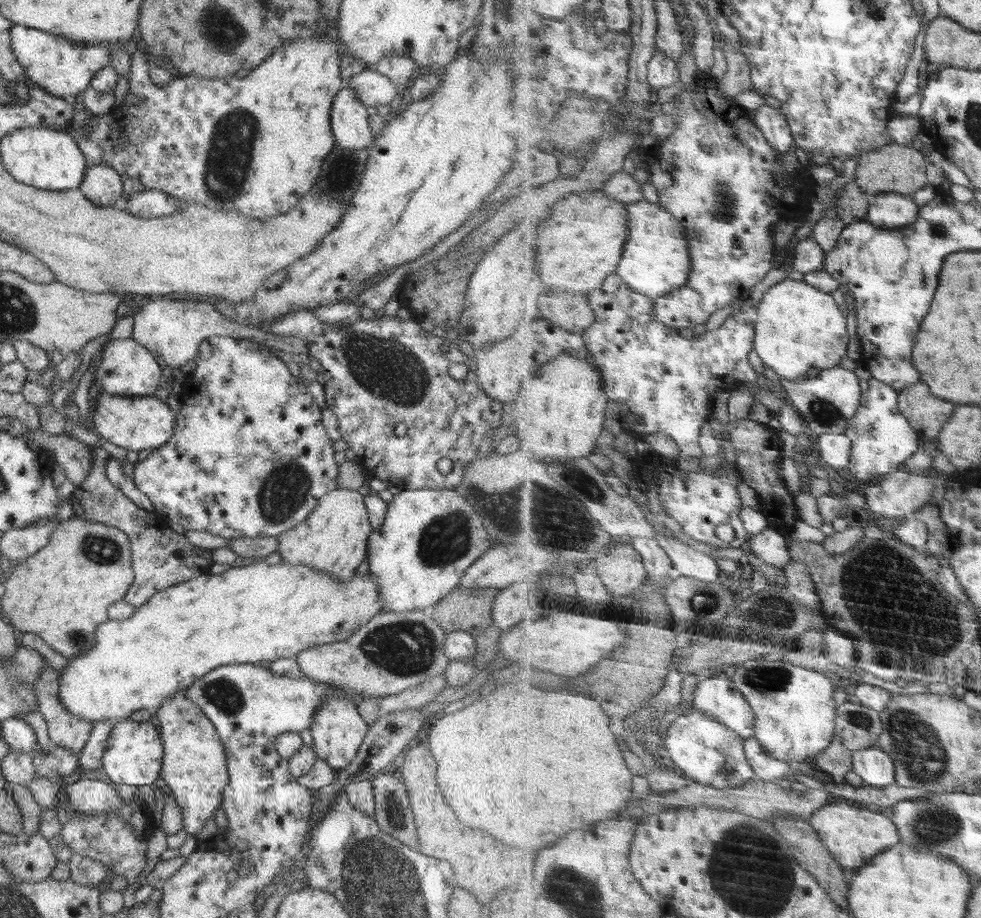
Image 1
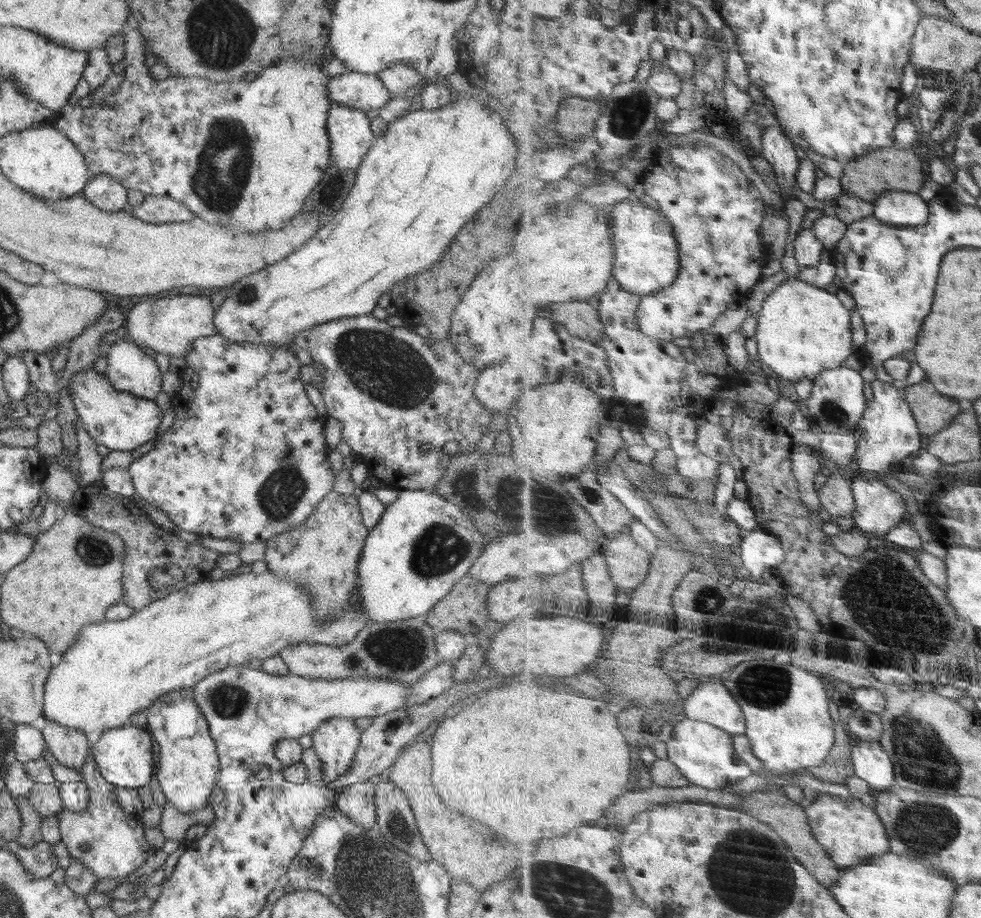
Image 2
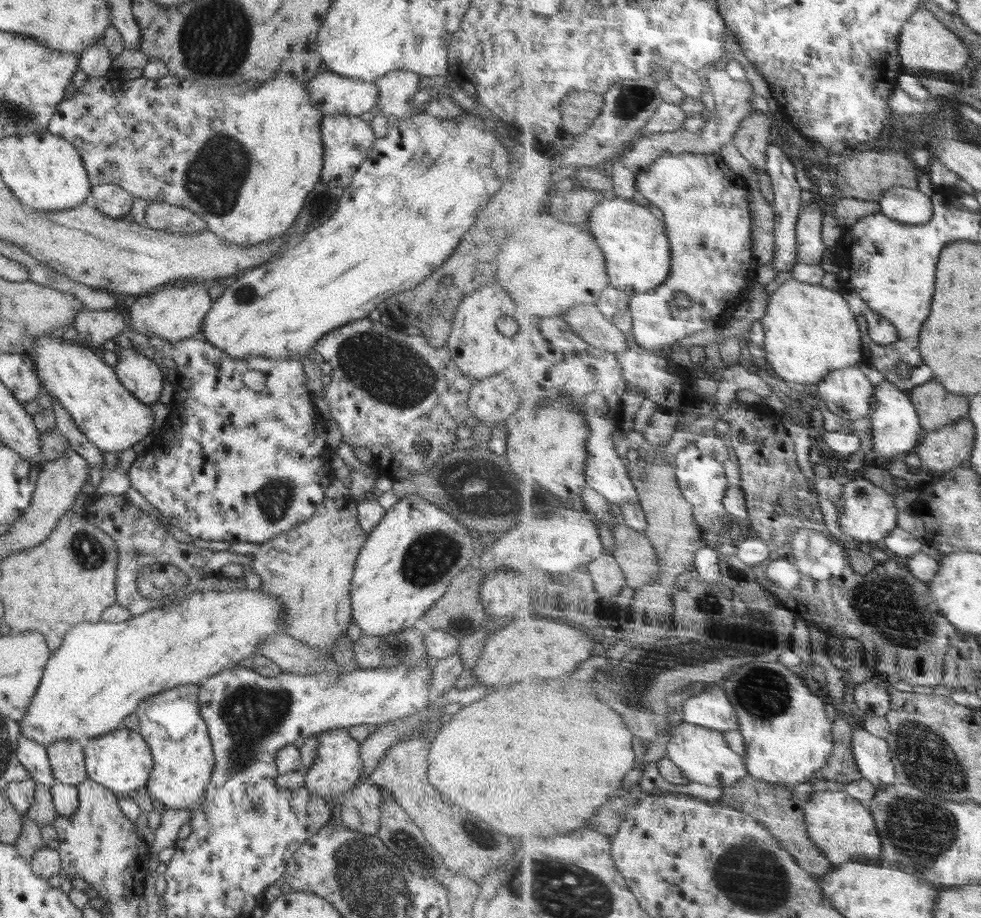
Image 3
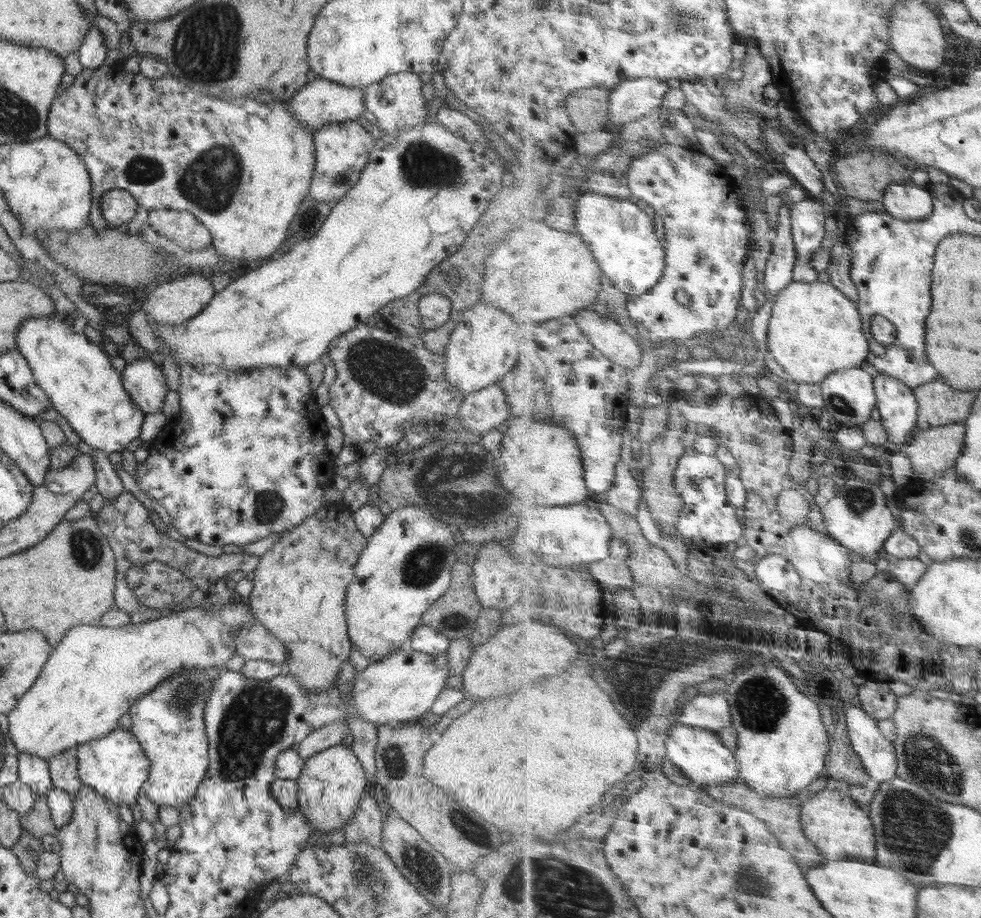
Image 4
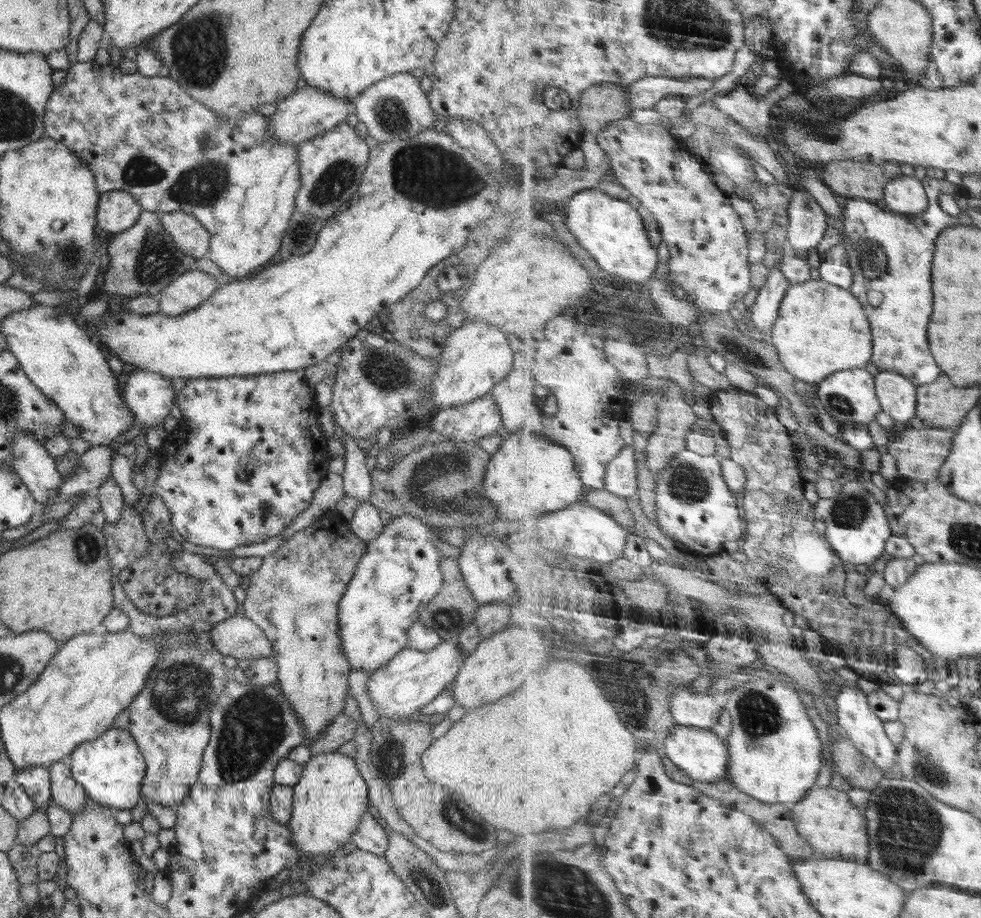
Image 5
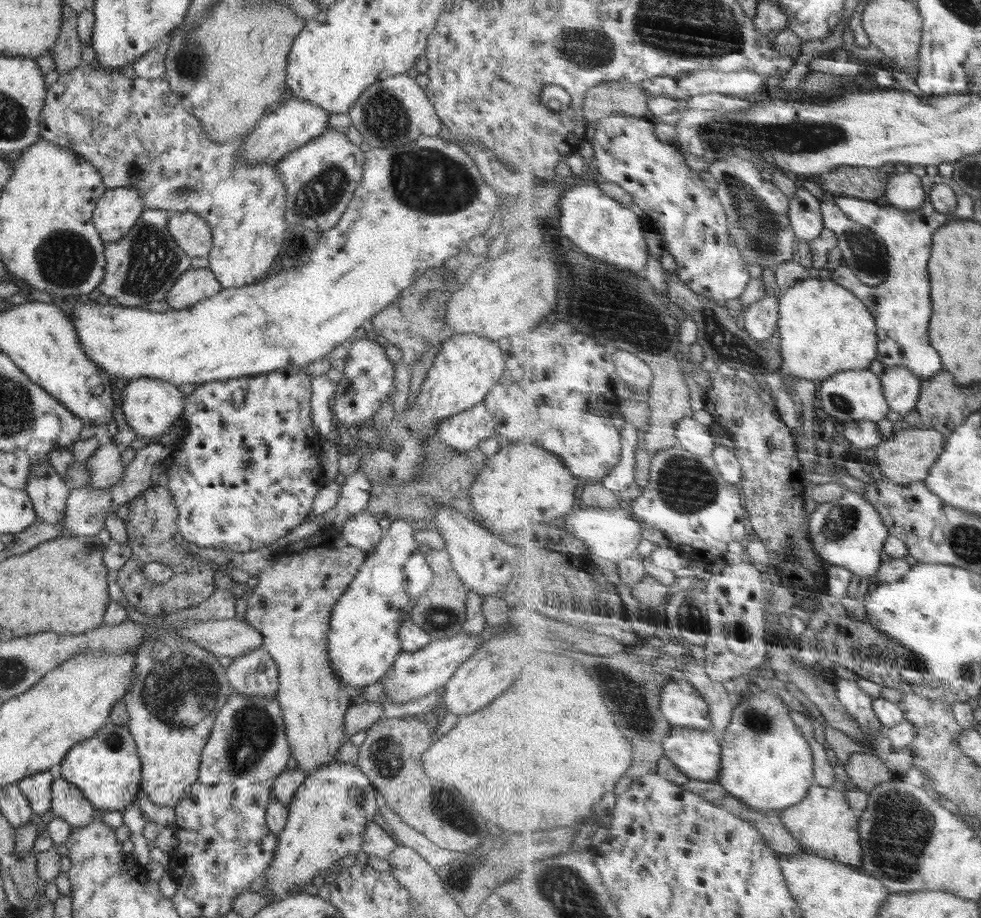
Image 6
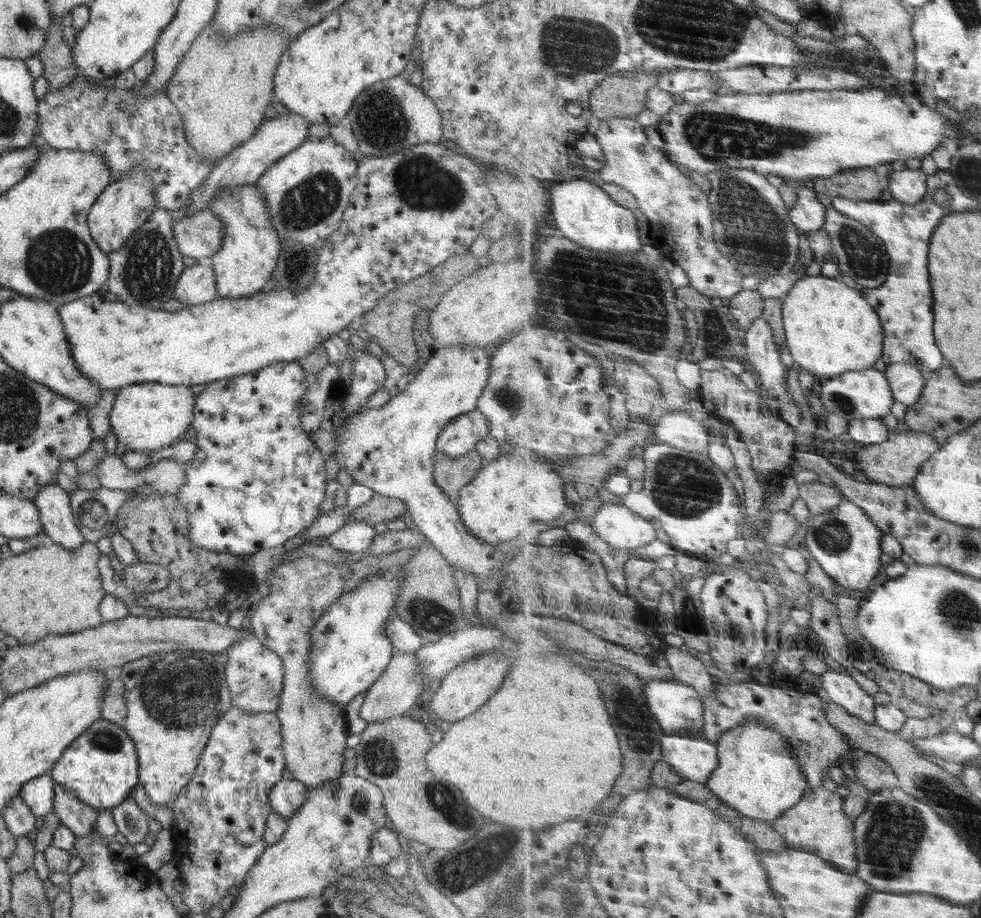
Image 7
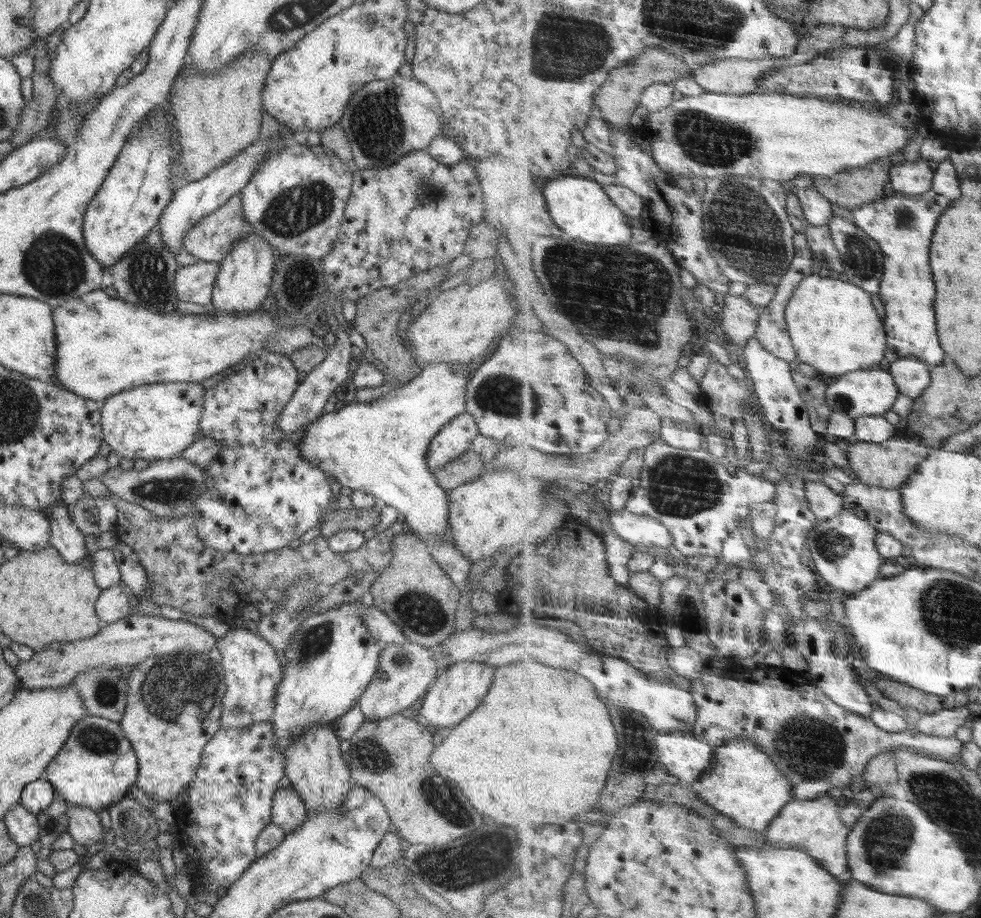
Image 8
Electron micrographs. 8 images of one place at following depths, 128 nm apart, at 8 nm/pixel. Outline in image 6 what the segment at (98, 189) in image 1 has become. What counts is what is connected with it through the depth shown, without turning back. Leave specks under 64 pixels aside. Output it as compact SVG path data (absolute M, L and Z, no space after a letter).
M132 188L107 189L100 196L92 219L102 243L121 240L144 210L143 196Z

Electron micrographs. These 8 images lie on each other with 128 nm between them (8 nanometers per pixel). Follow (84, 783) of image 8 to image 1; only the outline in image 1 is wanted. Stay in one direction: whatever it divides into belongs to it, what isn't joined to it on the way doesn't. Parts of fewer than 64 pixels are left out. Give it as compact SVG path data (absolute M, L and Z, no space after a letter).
M128 718L125 722L117 723L113 733L106 742L106 750L102 756L102 764L109 778L118 784L134 787L152 785L160 777L164 745L161 731L150 721L134 722Z

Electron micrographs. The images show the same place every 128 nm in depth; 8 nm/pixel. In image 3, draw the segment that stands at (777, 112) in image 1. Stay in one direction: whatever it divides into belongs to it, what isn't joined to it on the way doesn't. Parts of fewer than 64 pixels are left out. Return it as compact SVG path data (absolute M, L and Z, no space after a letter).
M778 142L770 145L768 167L768 173L773 179L775 188L774 208L777 215L775 233L777 234L778 251L772 266L778 273L792 272L798 264L797 224L800 214L802 214L805 208L803 200L805 189L802 188L798 179L798 164L794 164L794 160L788 156L788 152Z

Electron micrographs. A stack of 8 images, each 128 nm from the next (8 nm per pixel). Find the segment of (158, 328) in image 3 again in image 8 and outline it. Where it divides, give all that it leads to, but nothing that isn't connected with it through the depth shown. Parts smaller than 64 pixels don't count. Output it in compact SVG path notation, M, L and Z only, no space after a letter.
M198 261L181 266L174 276L175 294L178 301L195 302L202 306L212 303L212 292L220 266L218 263Z

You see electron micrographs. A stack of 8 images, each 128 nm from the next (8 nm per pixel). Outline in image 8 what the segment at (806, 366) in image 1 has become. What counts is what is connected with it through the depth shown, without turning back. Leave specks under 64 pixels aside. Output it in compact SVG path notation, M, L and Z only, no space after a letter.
M819 273L804 279L796 289L787 309L790 334L799 359L812 364L819 375L827 374L839 378L854 371L876 368L884 358L887 358L889 338L883 310L878 300L872 302L874 296L866 290L850 280L844 282L839 278L820 276Z

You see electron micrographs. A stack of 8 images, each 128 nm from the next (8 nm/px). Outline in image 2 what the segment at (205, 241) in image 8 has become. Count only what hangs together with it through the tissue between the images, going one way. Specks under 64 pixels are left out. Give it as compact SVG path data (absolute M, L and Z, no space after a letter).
M144 195L143 201L134 208L132 214L135 218L152 224L184 222L194 218L194 214L184 204L160 195Z

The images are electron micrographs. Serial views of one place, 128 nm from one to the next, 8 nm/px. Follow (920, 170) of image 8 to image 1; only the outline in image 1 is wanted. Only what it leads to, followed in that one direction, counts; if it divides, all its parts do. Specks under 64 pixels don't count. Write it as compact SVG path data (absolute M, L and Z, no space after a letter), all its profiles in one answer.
M882 193L872 196L871 210L866 221L878 228L894 229L916 223L920 210L913 196Z

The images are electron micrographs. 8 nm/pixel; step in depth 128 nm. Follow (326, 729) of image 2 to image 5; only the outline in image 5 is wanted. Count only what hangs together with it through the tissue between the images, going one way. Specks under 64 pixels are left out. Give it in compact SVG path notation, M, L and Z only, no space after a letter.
M338 751L312 754L308 762L303 765L300 780L292 788L294 792L292 816L287 824L292 831L292 841L300 848L300 857L306 856L310 862L316 854L330 856L341 853L345 844L351 842L352 833L362 821L362 815L366 810L371 810L367 798L367 782L360 774L355 759Z

